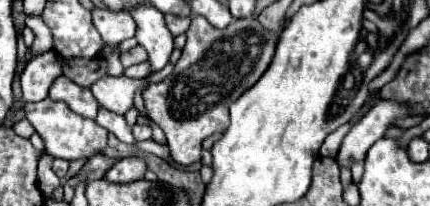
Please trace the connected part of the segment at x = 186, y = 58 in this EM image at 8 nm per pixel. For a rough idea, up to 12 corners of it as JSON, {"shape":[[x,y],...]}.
{"shape":[[194,16],[172,76],[142,92],[172,158],[200,162],[278,40]]}

